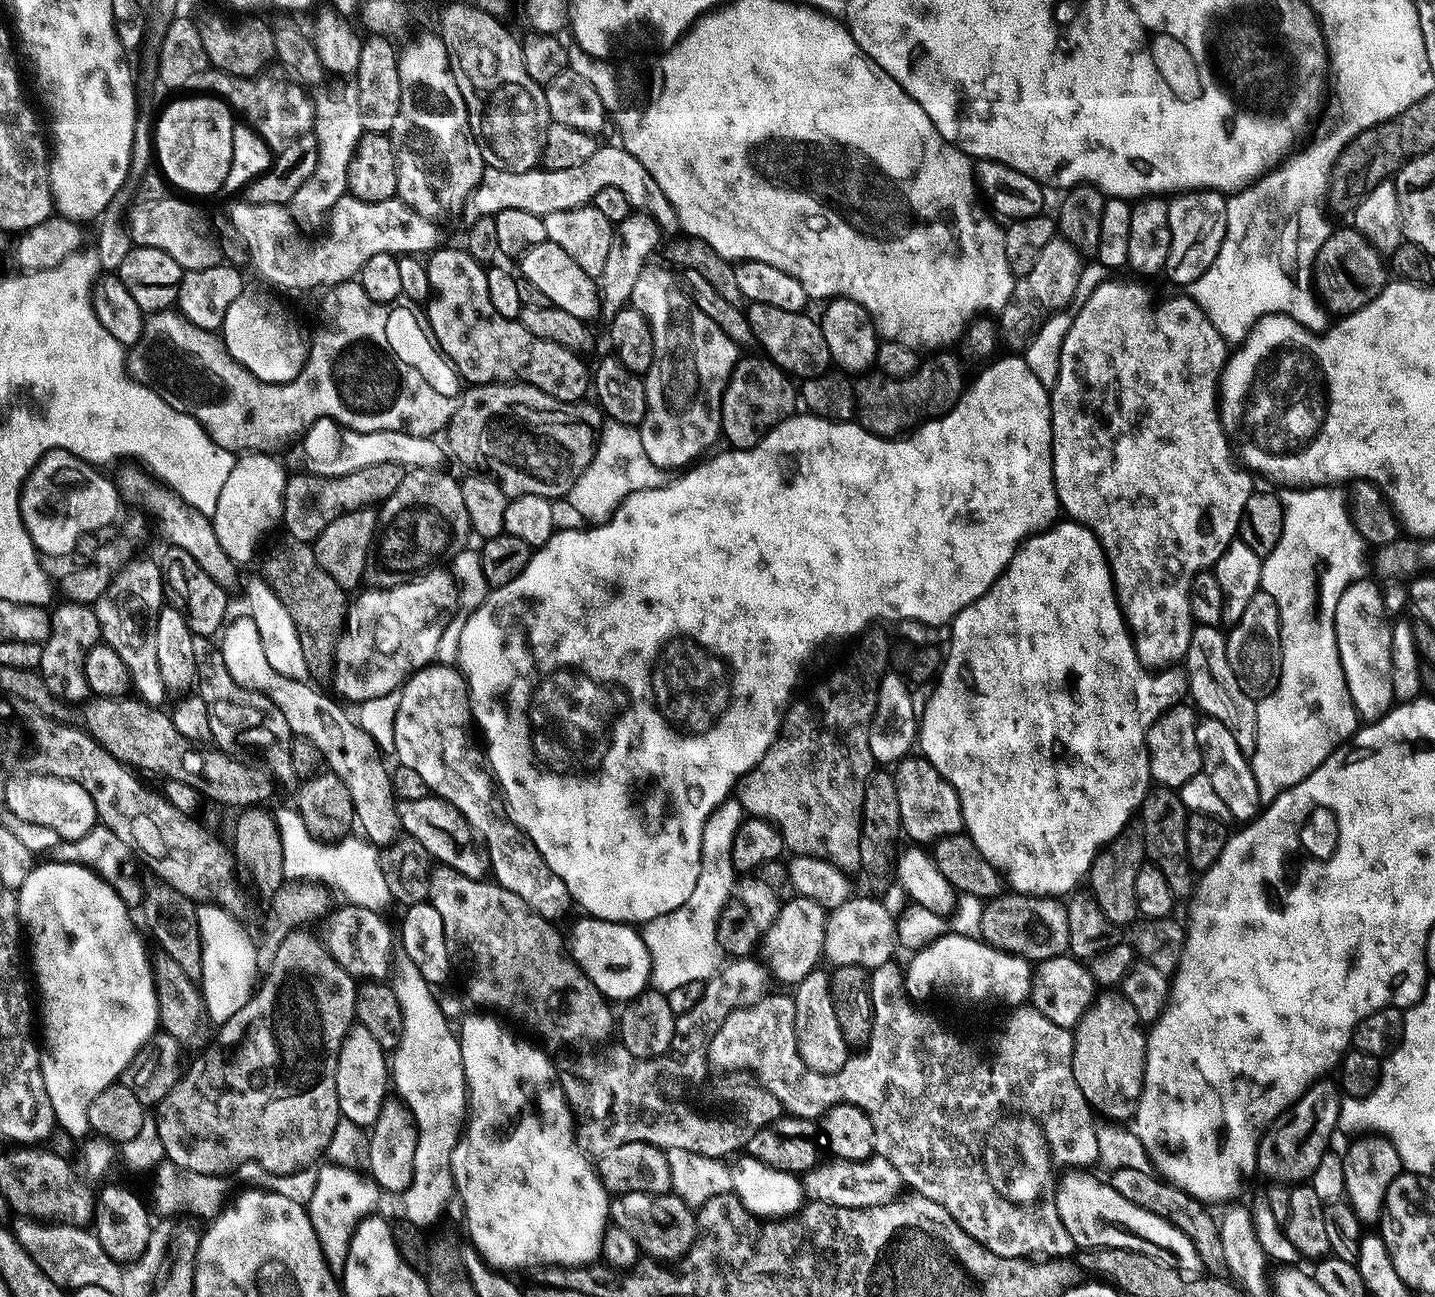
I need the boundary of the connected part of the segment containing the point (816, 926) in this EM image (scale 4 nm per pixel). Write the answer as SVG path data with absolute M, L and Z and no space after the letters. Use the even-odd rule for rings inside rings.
M797 894L783 901L776 919L767 925L762 936L762 953L767 967L778 972L803 974L821 967L830 940L830 912L807 894Z

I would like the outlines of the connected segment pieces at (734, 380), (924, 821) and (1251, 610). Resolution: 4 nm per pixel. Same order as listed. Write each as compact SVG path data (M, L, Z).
M741 355L720 399L720 431L723 439L728 439L732 443L729 445L736 450L752 448L767 432L794 415L798 408L798 388L793 377L767 356L755 355Z
M909 759L908 768L900 766L894 775L898 786L898 810L900 811L900 827L903 835L908 835L909 841L920 846L931 846L937 840L947 836L955 836L964 832L964 819L960 809L960 799L956 797L954 786L934 770L929 760Z
M1263 590L1254 594L1246 610L1235 617L1232 629L1227 629L1224 645L1228 666L1238 686L1253 698L1268 696L1280 681L1282 658L1280 657L1280 615L1274 598Z

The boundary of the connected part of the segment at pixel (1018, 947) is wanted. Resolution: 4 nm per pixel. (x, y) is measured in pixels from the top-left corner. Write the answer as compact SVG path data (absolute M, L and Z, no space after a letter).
M1005 891L983 905L979 939L991 948L1020 956L1029 962L1065 955L1074 920L1068 917L1067 910L1060 904L1063 903L1055 896L1027 896L1021 892Z

